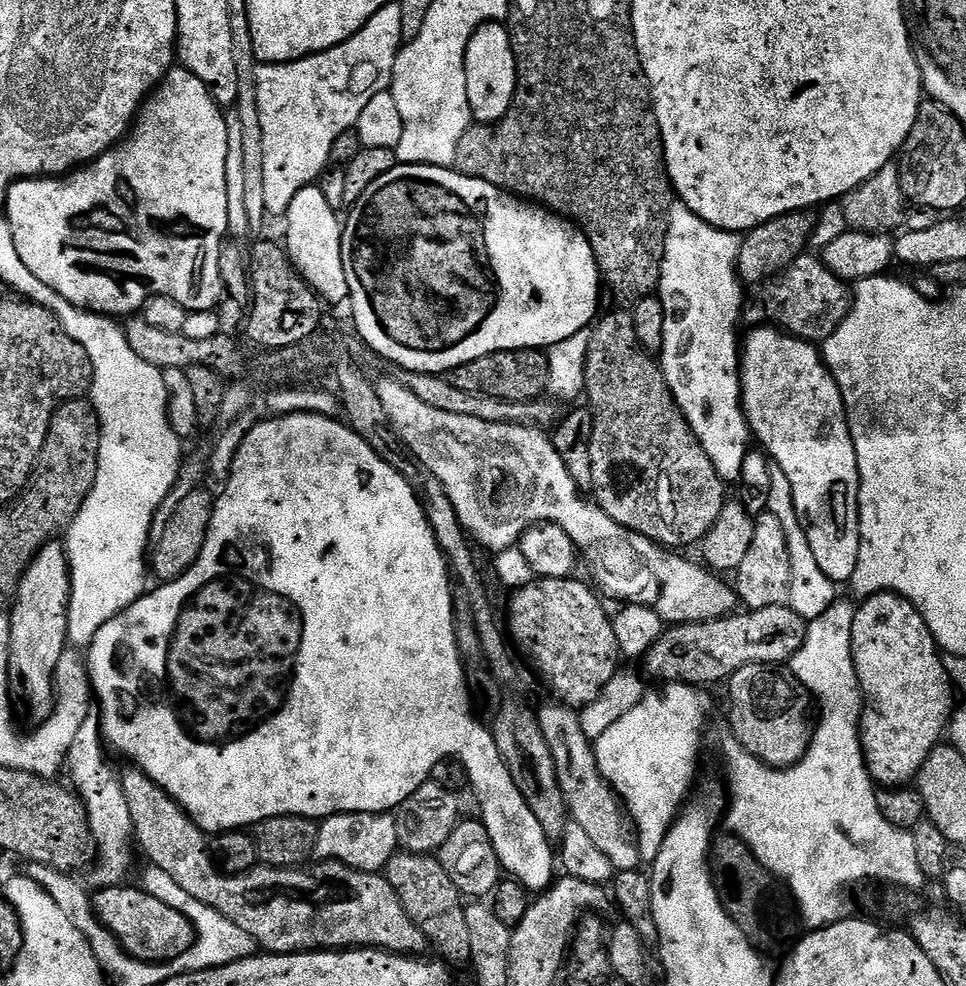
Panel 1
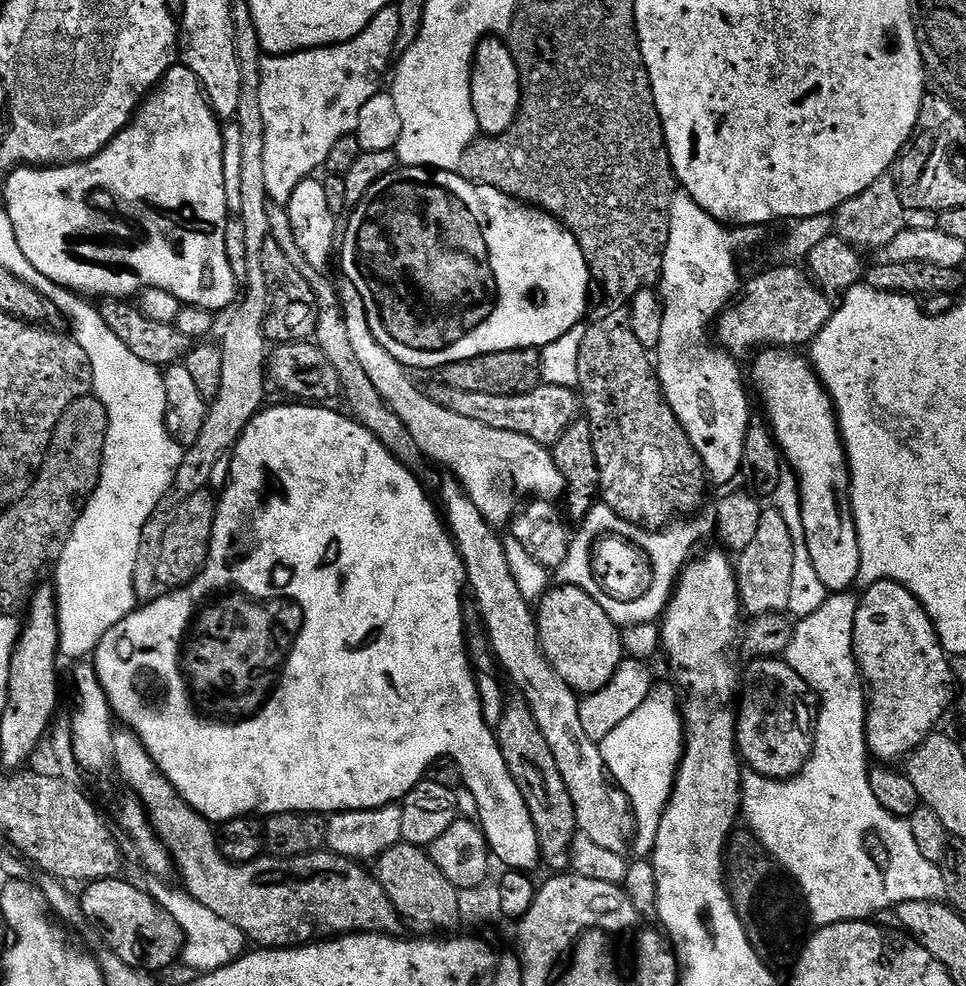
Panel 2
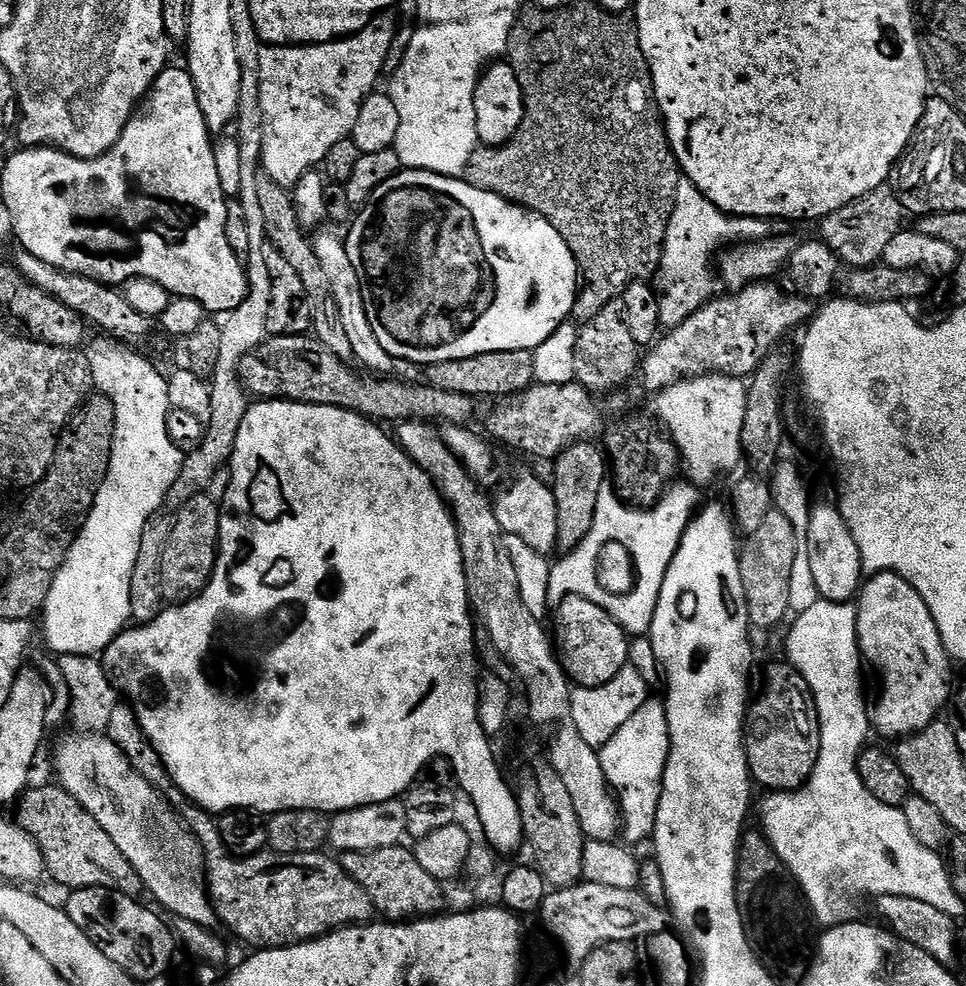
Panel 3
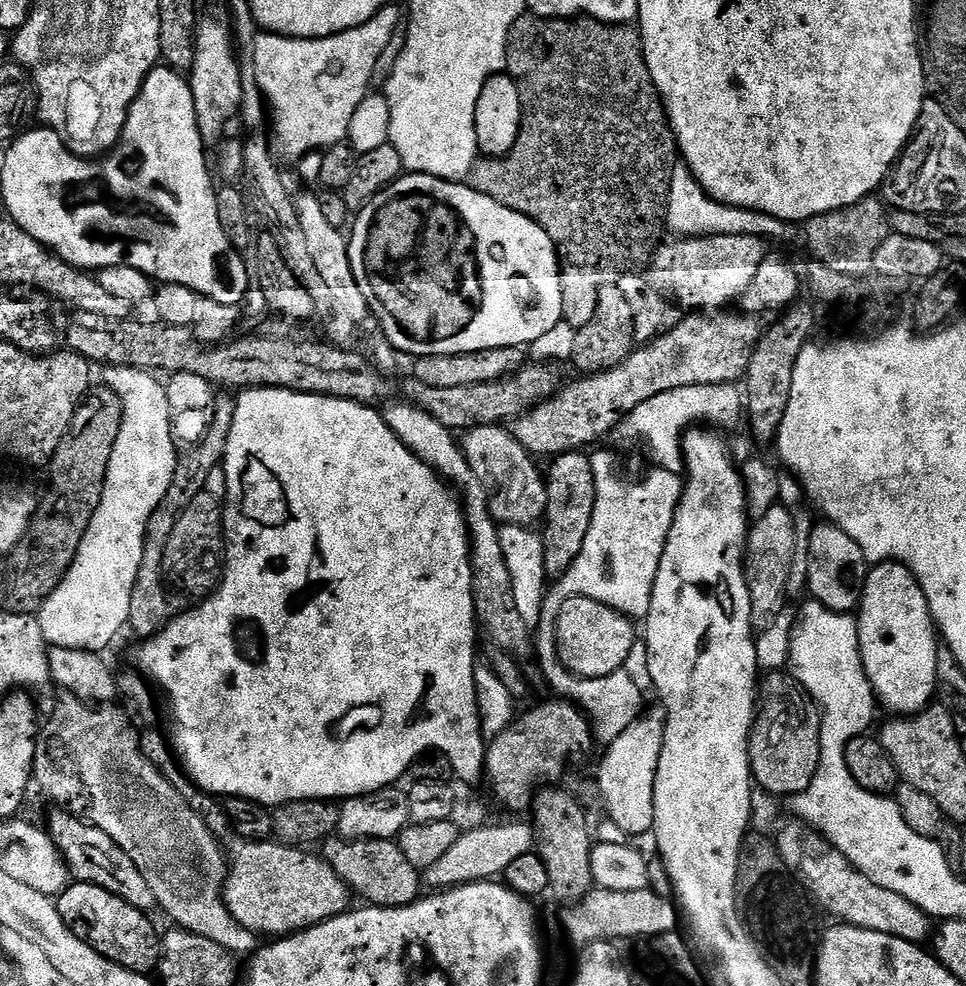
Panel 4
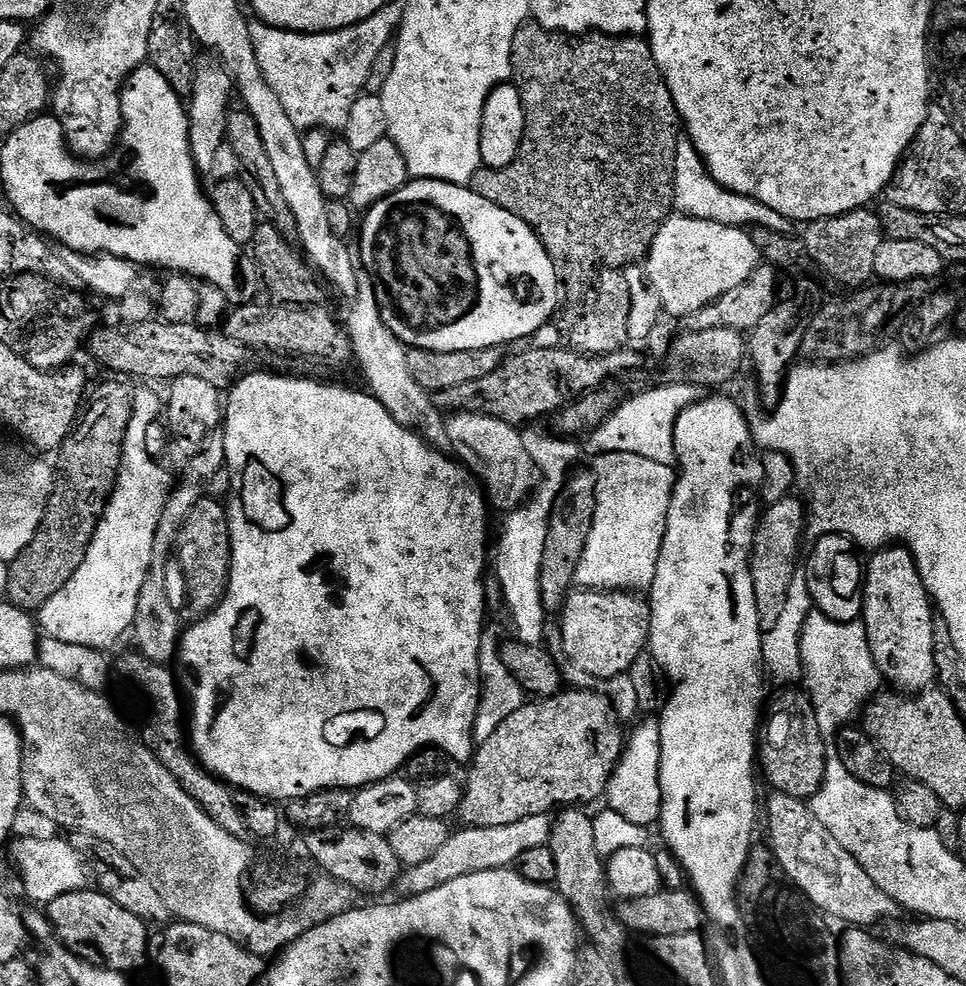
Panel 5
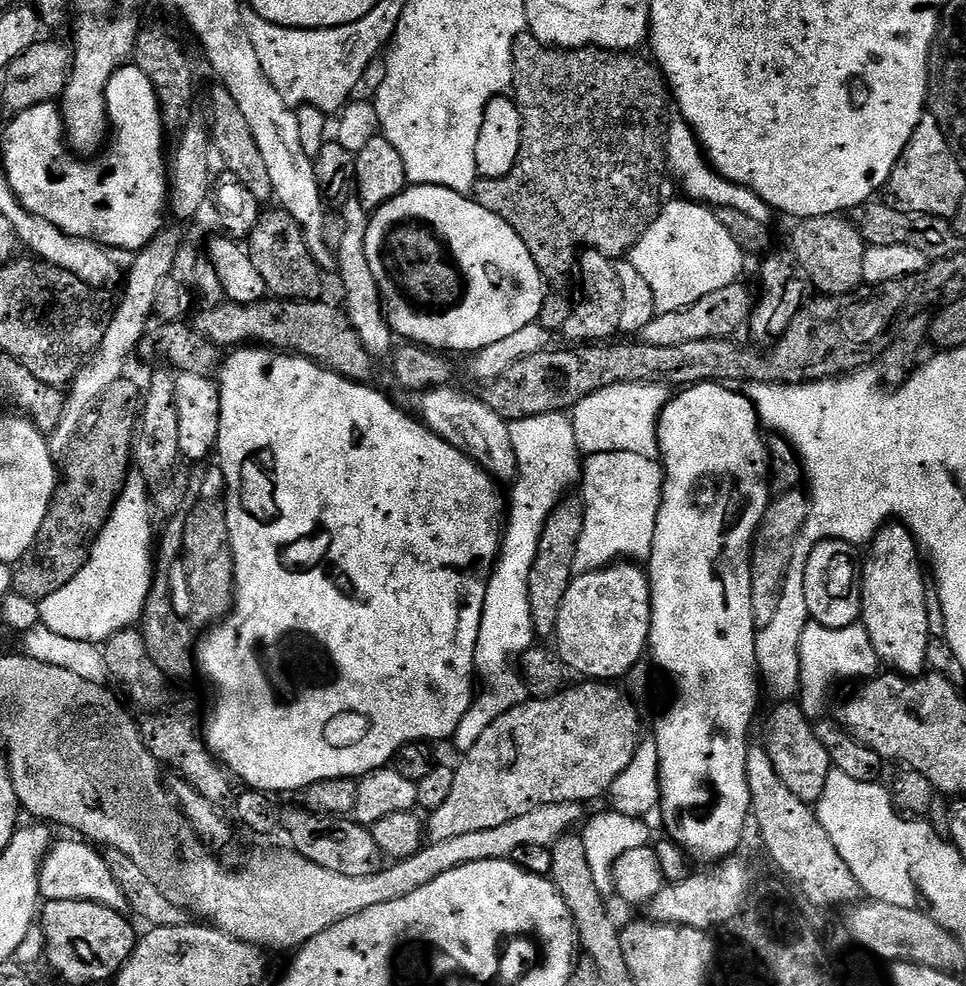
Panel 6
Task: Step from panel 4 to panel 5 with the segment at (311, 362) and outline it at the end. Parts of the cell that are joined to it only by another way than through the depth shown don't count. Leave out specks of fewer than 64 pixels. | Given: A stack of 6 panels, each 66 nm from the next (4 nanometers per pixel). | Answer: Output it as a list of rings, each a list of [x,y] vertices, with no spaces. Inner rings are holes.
[[[153,318],[144,324],[136,324],[124,330],[128,332],[119,332],[116,328],[102,328],[93,331],[90,337],[92,356],[112,371],[109,373],[120,378],[137,376],[138,379],[144,380],[140,382],[171,382],[185,376],[202,378],[210,382],[210,386],[228,390],[245,375],[249,367],[247,364],[250,349],[234,342],[229,336],[225,336],[223,331],[202,328],[195,322],[170,324],[160,318]]]

